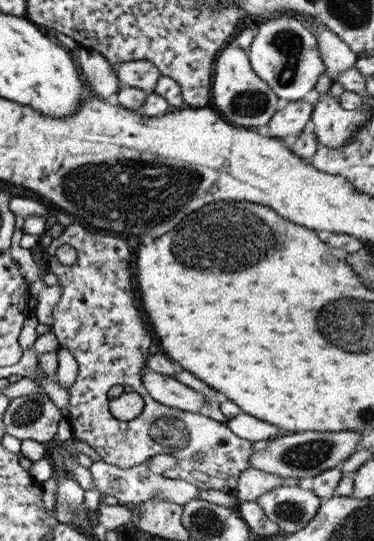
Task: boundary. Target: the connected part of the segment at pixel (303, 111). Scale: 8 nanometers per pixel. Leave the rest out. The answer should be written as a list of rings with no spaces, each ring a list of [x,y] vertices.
[[[289,102],[281,110],[276,110],[266,122],[267,134],[270,137],[298,136],[306,122],[310,120],[312,105],[308,102]]]

